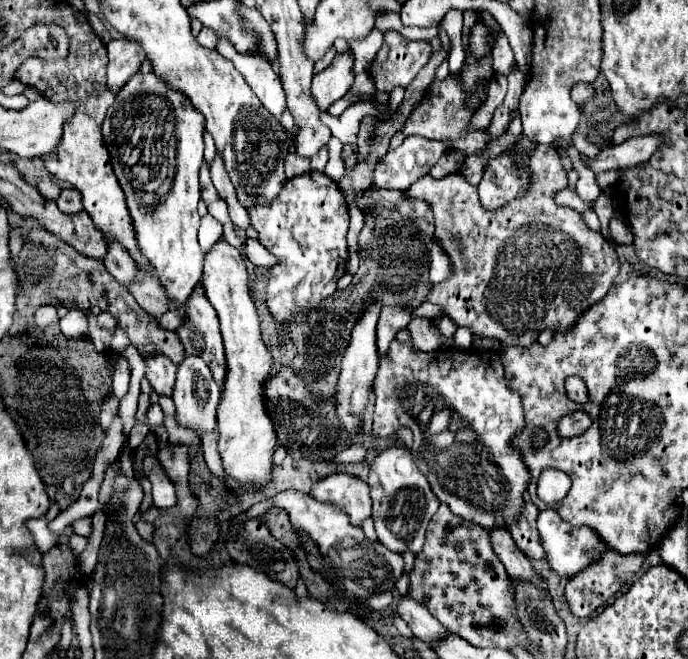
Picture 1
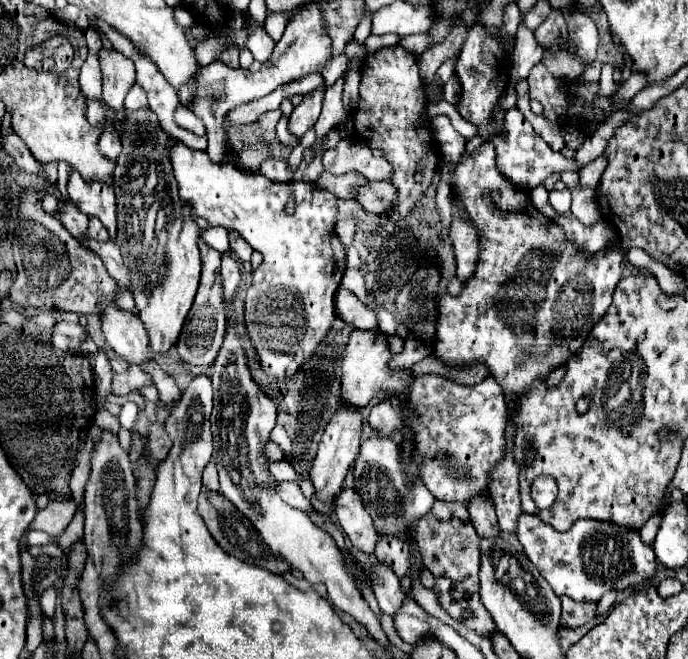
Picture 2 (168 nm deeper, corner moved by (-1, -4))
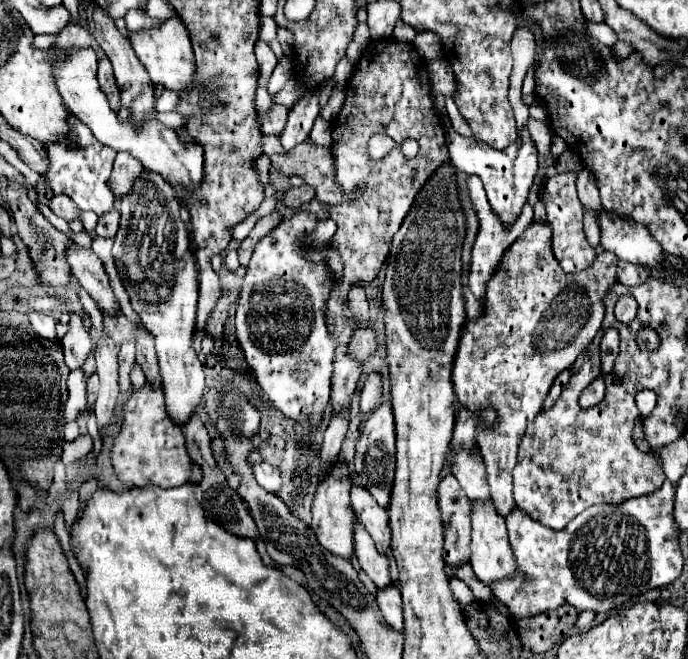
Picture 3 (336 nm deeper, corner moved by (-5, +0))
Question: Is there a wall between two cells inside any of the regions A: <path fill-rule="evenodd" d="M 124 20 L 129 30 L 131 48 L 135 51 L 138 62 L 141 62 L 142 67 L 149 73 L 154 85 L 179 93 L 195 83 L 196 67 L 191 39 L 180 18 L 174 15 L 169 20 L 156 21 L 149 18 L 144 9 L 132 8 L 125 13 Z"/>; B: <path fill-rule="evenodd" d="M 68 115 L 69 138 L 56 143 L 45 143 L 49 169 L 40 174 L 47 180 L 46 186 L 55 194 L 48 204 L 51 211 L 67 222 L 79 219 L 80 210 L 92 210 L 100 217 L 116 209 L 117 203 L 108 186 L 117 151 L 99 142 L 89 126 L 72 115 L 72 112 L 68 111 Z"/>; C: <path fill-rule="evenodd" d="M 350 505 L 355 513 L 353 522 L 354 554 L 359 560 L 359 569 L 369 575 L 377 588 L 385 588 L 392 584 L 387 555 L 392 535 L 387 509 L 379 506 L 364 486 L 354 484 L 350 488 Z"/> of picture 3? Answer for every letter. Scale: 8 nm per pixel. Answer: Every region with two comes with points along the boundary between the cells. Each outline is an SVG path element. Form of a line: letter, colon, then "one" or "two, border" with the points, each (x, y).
A: two, border (162, 23), (149, 28), (129, 31)
B: two, border (55, 195), (65, 194), (80, 209)
C: two, border (355, 515), (372, 539), (376, 549), (380, 553), (386, 554)

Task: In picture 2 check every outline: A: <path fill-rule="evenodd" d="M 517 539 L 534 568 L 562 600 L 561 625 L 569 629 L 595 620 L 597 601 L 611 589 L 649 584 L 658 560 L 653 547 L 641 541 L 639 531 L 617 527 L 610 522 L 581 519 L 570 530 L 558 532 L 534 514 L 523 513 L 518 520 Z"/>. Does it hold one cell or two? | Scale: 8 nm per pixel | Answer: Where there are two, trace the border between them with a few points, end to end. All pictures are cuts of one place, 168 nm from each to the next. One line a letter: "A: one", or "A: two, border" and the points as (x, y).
A: two, border (561, 597), (566, 595), (575, 600), (586, 599), (596, 601)

